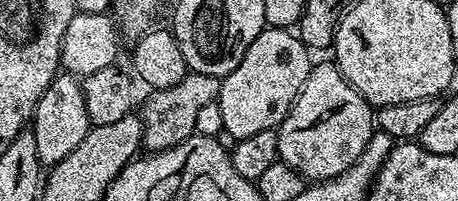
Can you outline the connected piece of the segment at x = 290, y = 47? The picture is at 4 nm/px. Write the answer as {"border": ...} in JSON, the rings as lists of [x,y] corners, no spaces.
{"border":[[[265,26],[264,32],[254,37],[254,45],[246,49],[246,57],[242,57],[238,69],[223,76],[218,102],[224,130],[241,139],[279,128],[294,105],[306,77],[312,72],[314,59],[311,57],[299,34],[283,27]]]}

